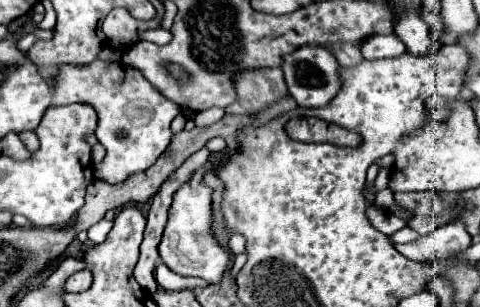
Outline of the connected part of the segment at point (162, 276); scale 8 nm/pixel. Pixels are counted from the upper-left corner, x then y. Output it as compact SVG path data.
M159 262L155 268L155 280L165 290L181 290L181 288L189 288L193 284L195 286L207 286L207 281L202 278L185 278L185 276L171 272L163 262Z

